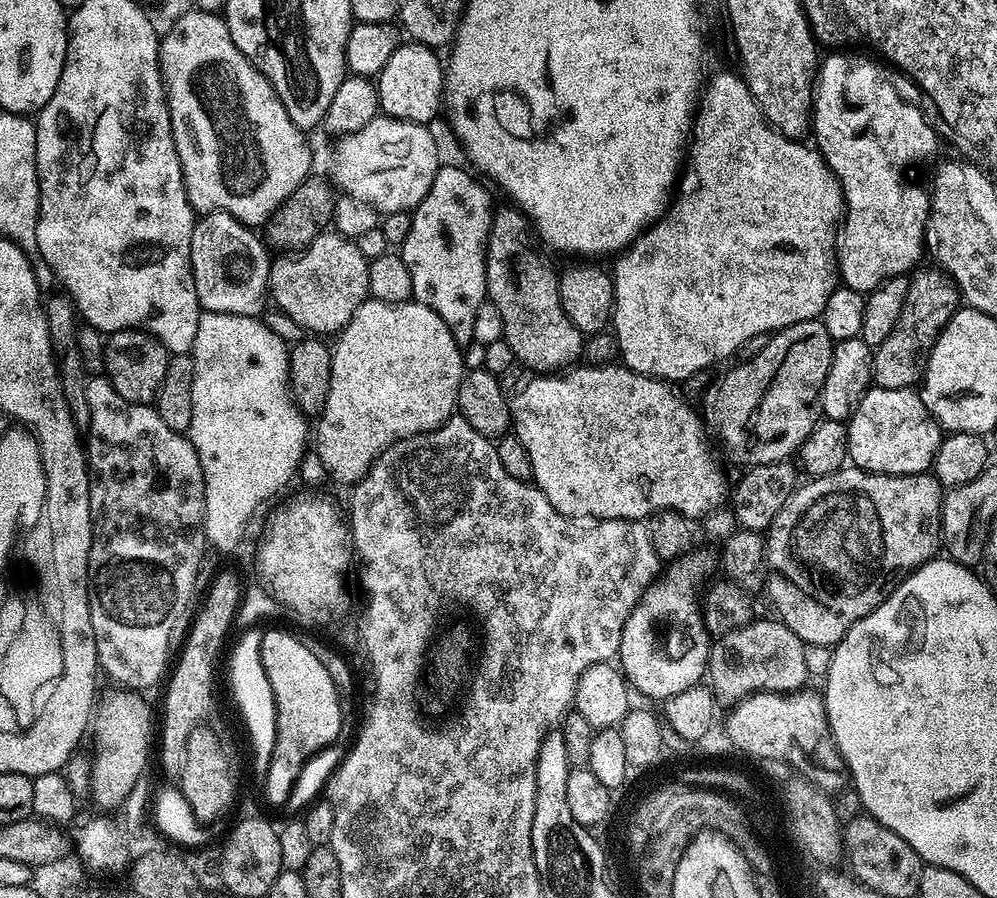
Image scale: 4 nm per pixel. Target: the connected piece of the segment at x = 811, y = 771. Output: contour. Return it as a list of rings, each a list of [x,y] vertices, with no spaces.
[[[808,691],[756,692],[753,696],[745,696],[729,714],[726,732],[736,737],[741,747],[757,752],[757,761],[768,762],[772,756],[780,756],[780,752],[784,752],[784,764],[788,768],[797,767],[802,775],[815,777],[820,789],[836,794],[846,784],[844,755],[832,736],[823,695],[819,691]]]

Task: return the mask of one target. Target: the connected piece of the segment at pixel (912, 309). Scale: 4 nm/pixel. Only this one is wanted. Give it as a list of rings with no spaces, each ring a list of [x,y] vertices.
[[[917,271],[909,279],[906,306],[902,306],[902,314],[898,314],[898,322],[894,322],[890,338],[886,338],[886,342],[882,342],[882,346],[875,348],[872,353],[872,384],[875,387],[898,390],[921,383],[928,364],[928,352],[962,300],[952,277],[943,271],[935,271]]]

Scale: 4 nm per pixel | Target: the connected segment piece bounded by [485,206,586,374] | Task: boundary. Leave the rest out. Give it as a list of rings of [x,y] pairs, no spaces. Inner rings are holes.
[[[507,206],[495,213],[488,240],[487,256],[485,258],[485,286],[487,299],[498,306],[502,314],[504,339],[515,354],[517,361],[536,374],[556,374],[569,366],[575,365],[581,359],[584,351],[585,333],[579,332],[566,318],[566,310],[562,310],[560,301],[560,281],[557,269],[552,269],[524,239],[530,236],[530,221],[519,208]]]

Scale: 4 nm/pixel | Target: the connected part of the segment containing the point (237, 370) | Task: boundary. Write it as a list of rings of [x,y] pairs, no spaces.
[[[201,311],[198,322],[198,334],[194,338],[194,346],[191,350],[194,362],[194,382],[192,383],[192,413],[190,414],[190,426],[186,433],[189,442],[194,446],[198,454],[198,462],[202,466],[204,475],[204,538],[213,549],[221,553],[223,548],[231,545],[240,536],[240,531],[247,524],[253,523],[256,511],[260,504],[264,504],[275,492],[280,492],[300,471],[300,464],[310,444],[310,420],[296,403],[290,387],[290,373],[288,371],[288,354],[290,348],[284,339],[279,337],[274,330],[268,328],[263,319],[254,316],[239,316],[238,314],[222,314],[221,312]]]

